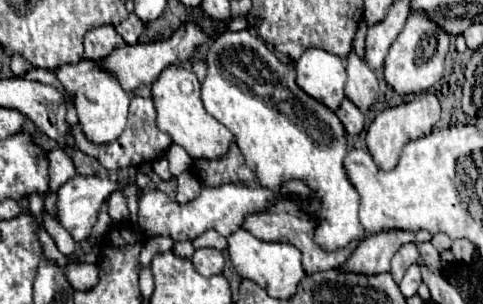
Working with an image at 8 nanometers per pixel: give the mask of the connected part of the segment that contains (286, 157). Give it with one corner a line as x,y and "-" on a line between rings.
226,30
222,36
218,36
208,50
206,64
208,74
202,82
204,108
234,134
236,144
244,156
244,164
256,174
256,180
272,194
280,194
282,184
288,180
302,180
304,184
308,184
314,196
308,198
282,196
282,198
294,202
298,208
306,210
306,214
316,218
314,240
322,250
334,252
348,246
354,240
362,240
366,236
366,230
358,220
360,194
356,192
344,168
344,158
350,148
346,140
346,130
338,120
338,116
328,106
310,98
302,88
298,88
296,70
286,62
282,62
274,52
270,52
262,42
262,38
258,38
250,30
240,32

